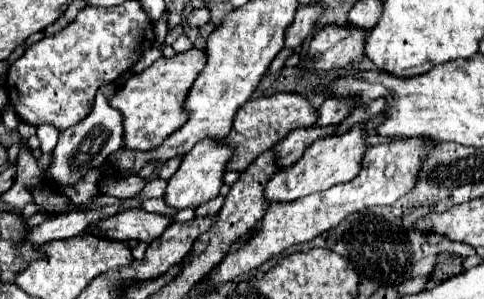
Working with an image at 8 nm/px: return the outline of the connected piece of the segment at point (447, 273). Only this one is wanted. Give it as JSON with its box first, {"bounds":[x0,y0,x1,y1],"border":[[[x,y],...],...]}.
{"bounds":[432,254,464,282],"border":[[[438,254],[438,264],[434,266],[432,280],[442,282],[452,276],[458,276],[462,272],[462,260],[464,258],[456,256],[456,254]]]}

